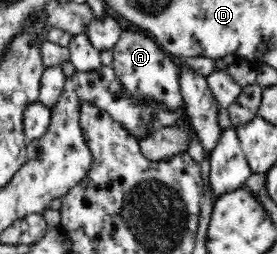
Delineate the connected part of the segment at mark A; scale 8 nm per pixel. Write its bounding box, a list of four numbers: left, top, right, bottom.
[113,29,184,110]

